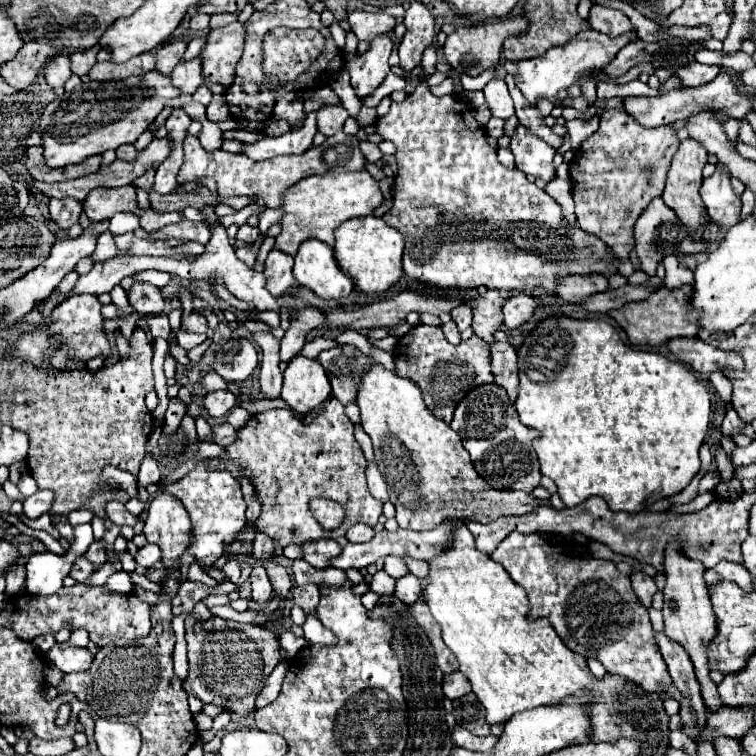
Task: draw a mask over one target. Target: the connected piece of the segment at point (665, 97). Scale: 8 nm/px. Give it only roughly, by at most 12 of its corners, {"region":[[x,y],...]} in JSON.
{"region":[[731,75],[657,97],[625,97],[643,127],[709,111],[717,121],[743,119],[751,99]]}

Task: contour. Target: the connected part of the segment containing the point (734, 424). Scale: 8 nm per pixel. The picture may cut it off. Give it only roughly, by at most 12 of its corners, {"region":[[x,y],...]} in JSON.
{"region":[[733,409],[721,425],[723,435],[739,435],[745,423]]}

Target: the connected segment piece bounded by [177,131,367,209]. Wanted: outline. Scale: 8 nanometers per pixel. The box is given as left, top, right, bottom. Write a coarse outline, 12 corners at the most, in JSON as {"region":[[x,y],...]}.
{"region":[[343,131],[301,155],[253,161],[183,141],[177,181],[215,179],[219,197],[281,207],[305,177],[361,171],[359,141]]}

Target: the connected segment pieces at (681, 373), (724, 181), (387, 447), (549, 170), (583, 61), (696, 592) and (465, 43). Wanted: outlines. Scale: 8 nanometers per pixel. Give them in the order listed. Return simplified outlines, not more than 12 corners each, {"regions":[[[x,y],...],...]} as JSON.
{"regions":[[[571,319],[515,401],[563,503],[643,513],[697,475],[711,401]],[[727,173],[703,179],[701,199],[715,225],[739,223],[741,197]],[[373,363],[357,405],[399,527],[531,513],[413,381]],[[521,123],[509,149],[525,175],[555,177],[553,149]],[[599,31],[519,61],[517,87],[535,105],[637,41]],[[665,555],[665,635],[691,655],[707,711],[723,703],[707,667],[715,639],[705,567]],[[523,15],[459,27],[445,45],[461,75],[493,69],[509,35],[527,31]]]}

